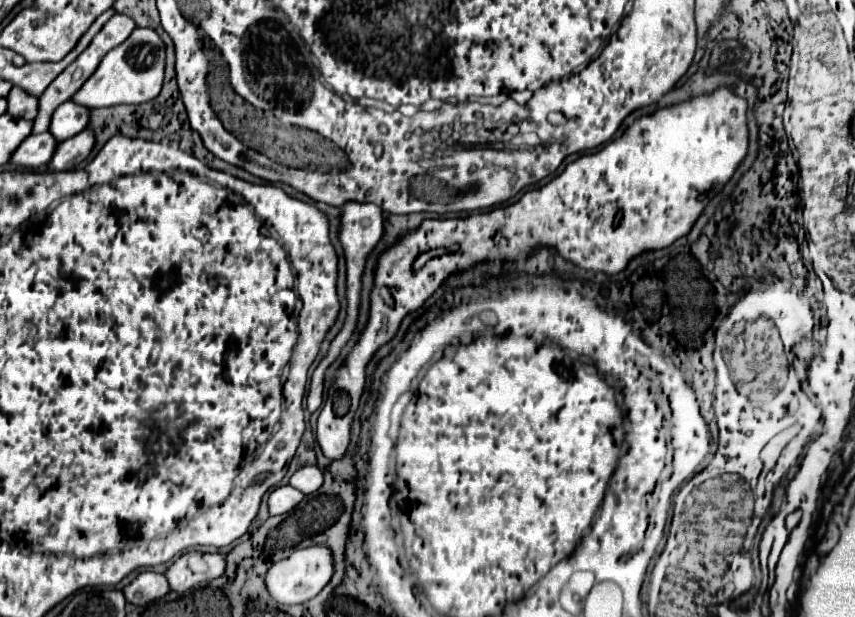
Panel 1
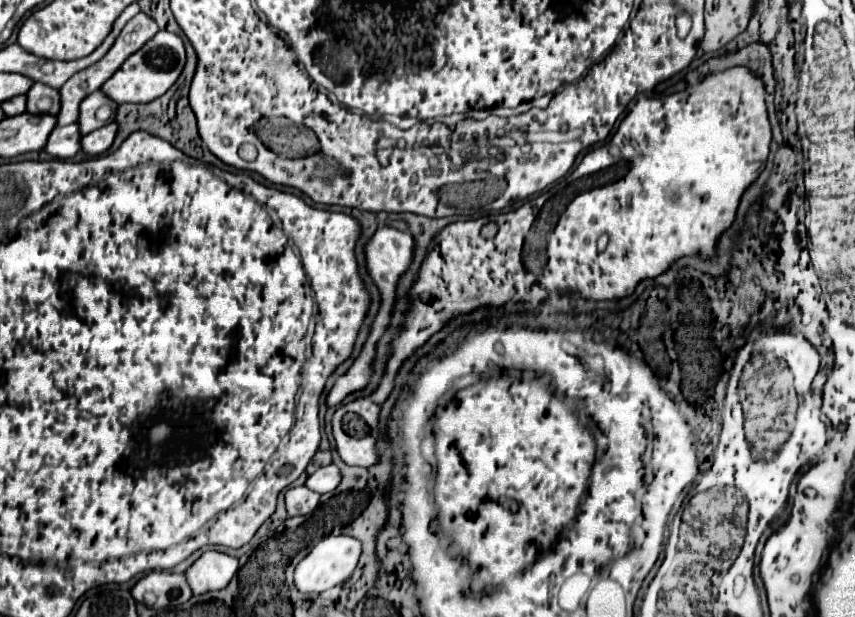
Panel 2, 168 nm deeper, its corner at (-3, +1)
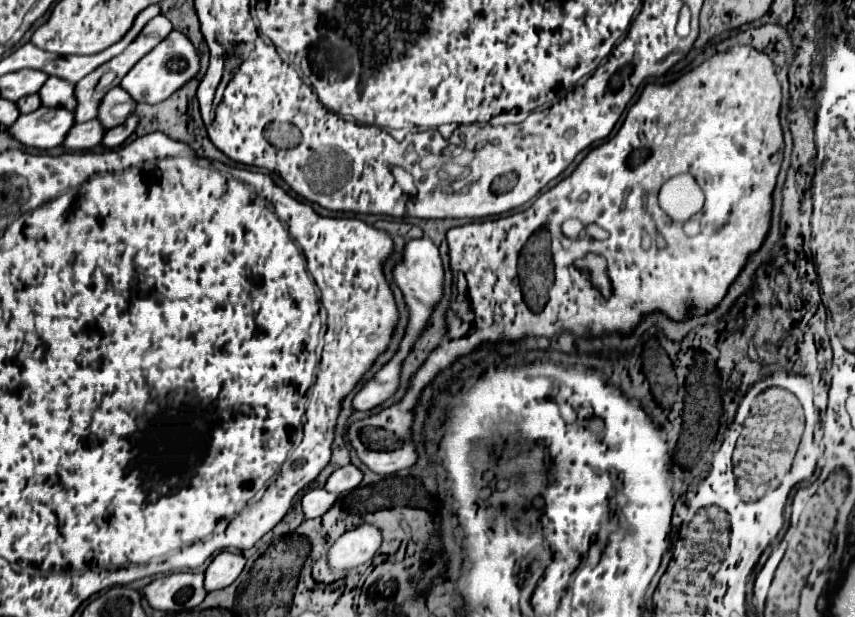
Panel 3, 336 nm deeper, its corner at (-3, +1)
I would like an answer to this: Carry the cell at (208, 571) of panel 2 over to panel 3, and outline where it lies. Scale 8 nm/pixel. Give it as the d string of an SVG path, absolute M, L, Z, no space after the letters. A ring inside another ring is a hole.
M220 552L206 570L206 582L204 582L206 590L212 592L212 590L220 590L220 588L230 586L240 576L244 566L246 566L244 556Z

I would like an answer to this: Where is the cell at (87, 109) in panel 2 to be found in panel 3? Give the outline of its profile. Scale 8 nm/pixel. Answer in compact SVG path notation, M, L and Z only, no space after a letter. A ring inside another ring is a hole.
M116 86L104 96L104 100L100 104L98 120L102 124L106 124L106 128L114 128L125 122L130 113L134 112L136 105L137 102L132 100L132 96L124 88Z

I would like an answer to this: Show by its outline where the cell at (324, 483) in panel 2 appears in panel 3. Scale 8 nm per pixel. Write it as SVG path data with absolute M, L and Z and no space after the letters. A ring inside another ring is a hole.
M348 464L348 466L342 466L336 472L332 472L332 476L328 478L324 488L330 492L336 492L336 494L350 492L362 482L362 476L364 476L364 472L360 468L356 468L354 464Z

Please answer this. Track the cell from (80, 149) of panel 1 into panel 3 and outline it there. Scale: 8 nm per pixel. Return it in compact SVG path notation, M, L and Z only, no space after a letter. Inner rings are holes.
M132 114L132 116L128 116L128 120L126 120L122 126L116 126L116 128L106 130L102 144L104 144L106 148L116 148L116 146L120 146L120 144L136 130L136 126L138 126L138 116Z

